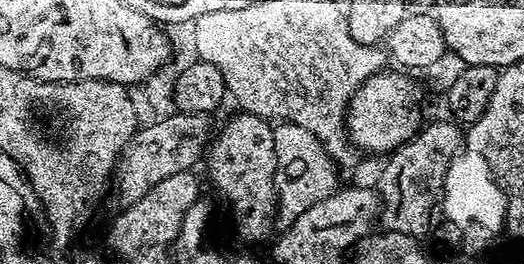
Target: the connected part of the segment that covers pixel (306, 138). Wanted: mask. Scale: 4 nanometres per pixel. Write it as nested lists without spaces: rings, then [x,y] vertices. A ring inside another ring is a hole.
[[[280,121],[273,126],[272,132],[274,133],[274,153],[278,157],[278,165],[276,166],[278,215],[279,218],[284,218],[284,221],[291,221],[297,219],[302,213],[306,213],[312,205],[318,205],[318,201],[330,197],[337,191],[336,170],[338,170],[338,164],[329,155],[324,143],[318,141],[318,137],[314,137],[314,133],[310,133],[310,129],[302,129],[302,125]]]

